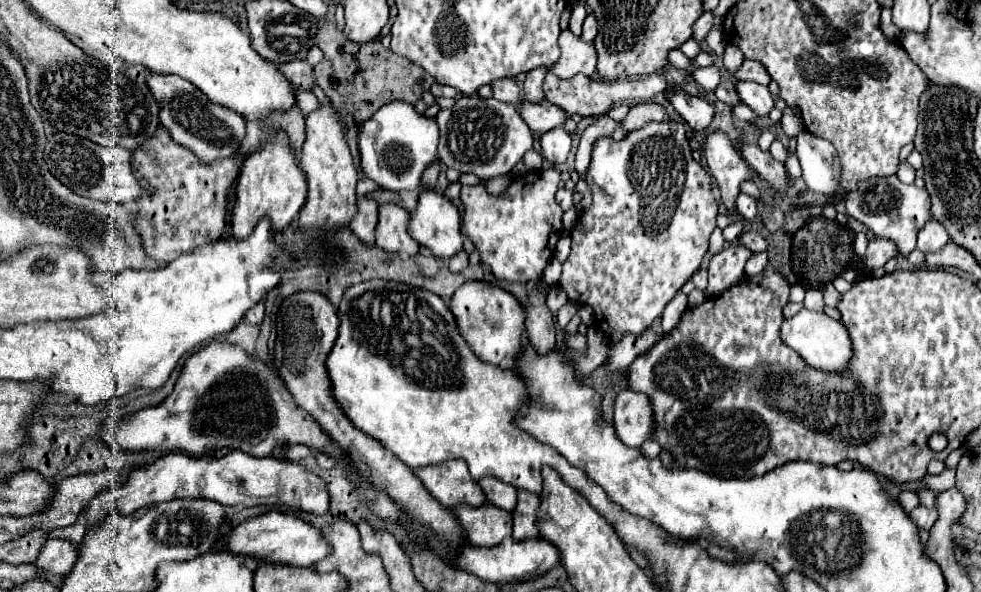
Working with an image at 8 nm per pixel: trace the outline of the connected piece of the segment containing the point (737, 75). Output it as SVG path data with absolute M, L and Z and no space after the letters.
M746 59L742 63L742 67L732 73L732 77L736 81L754 81L754 83L760 83L760 85L768 85L770 83L770 75L764 69L764 65L758 63L758 61L752 61L752 59Z

